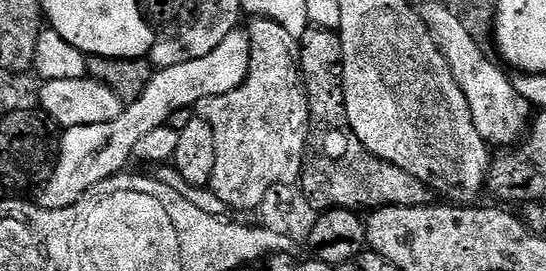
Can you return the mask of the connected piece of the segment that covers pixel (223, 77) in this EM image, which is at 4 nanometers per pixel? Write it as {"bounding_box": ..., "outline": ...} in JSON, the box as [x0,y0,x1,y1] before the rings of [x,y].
{"bounding_box":[36,31,250,209],"outline":[[[235,31],[216,47],[216,51],[204,55],[204,59],[192,59],[192,63],[180,63],[177,67],[157,70],[151,76],[148,87],[135,101],[123,108],[122,114],[112,123],[96,123],[93,127],[72,127],[65,130],[58,145],[58,162],[54,174],[41,186],[36,197],[43,209],[72,207],[86,193],[100,183],[127,168],[131,164],[136,139],[165,126],[166,120],[180,108],[197,106],[200,99],[224,95],[243,85],[250,66],[250,39],[245,32]]]}

